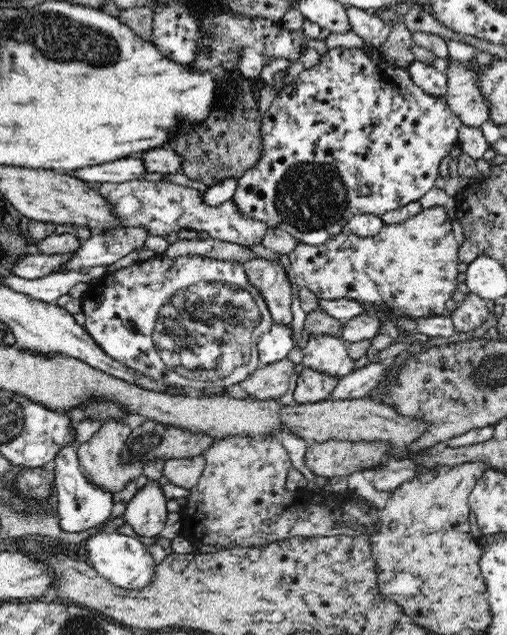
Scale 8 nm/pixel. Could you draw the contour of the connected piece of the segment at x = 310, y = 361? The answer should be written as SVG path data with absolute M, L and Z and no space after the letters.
M330 335L310 336L303 349L302 363L305 368L331 375L339 381L355 369L354 359L348 354L347 346L343 338Z

